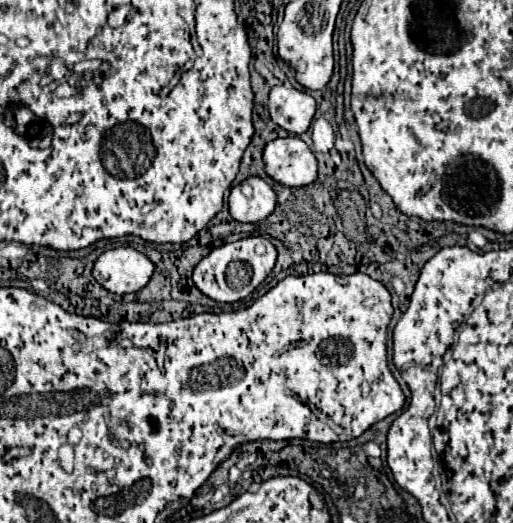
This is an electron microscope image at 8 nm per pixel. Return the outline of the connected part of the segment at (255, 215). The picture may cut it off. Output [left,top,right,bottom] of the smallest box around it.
[229,176,277,222]

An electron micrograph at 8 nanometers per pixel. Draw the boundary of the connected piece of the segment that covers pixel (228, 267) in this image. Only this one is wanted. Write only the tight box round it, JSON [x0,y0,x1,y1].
[193,236,277,302]

